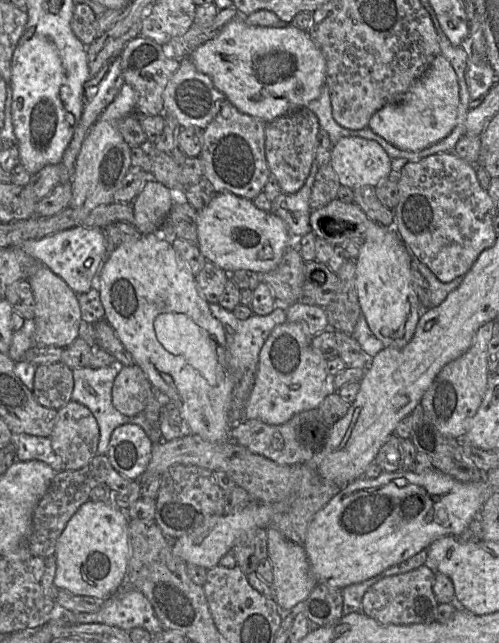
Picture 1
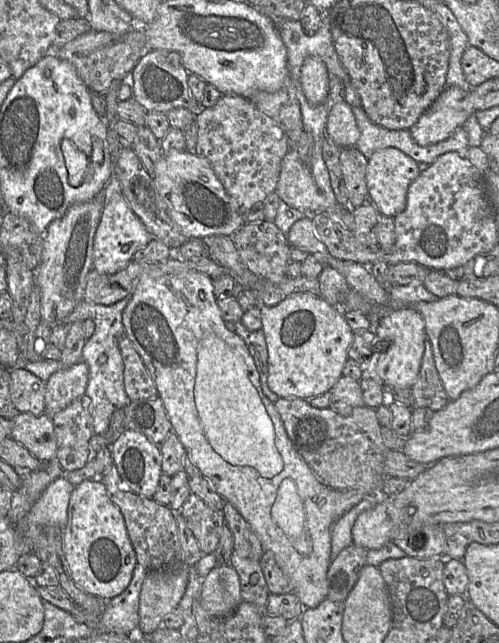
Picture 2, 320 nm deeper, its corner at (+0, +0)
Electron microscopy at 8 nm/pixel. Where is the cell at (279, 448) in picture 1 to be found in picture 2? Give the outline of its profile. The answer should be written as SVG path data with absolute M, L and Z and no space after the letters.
M280 398L275 403L286 433L295 450L304 459L318 481L335 490L357 490L368 495L381 493L384 460L389 449L383 442L376 409L361 406L354 408L349 416L341 416L330 408L318 409L305 399Z

